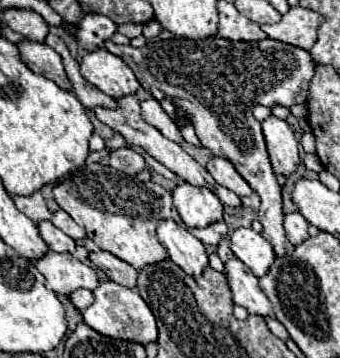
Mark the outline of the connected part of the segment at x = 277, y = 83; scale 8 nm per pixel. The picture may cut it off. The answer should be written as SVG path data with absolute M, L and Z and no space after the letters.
M208 37L208 39L168 39L168 41L148 41L142 49L136 49L132 45L116 45L110 39L106 39L102 43L102 49L118 55L120 59L126 61L126 65L134 71L136 79L140 81L140 85L158 99L168 99L170 103L174 103L178 109L182 109L186 113L186 117L190 119L190 123L196 129L196 135L200 139L200 143L204 147L208 147L212 151L212 155L216 157L226 157L236 171L246 179L246 183L260 195L262 203L258 209L258 221L262 223L262 237L268 239L274 247L274 253L278 257L286 257L288 253L292 253L294 245L286 239L284 235L284 227L282 227L282 219L284 219L284 211L282 211L282 197L280 197L280 185L276 181L276 175L272 171L268 153L266 153L266 143L264 143L264 135L262 129L258 125L258 121L252 117L252 111L256 107L256 97L262 93L268 93L272 87L272 95L292 95L290 99L296 99L296 103L306 103L308 101L308 83L314 75L314 63L308 51L288 45L288 43L280 43L274 39L264 39L264 41L256 41L256 43L246 43L246 41L228 41L228 39L218 39L218 37Z

